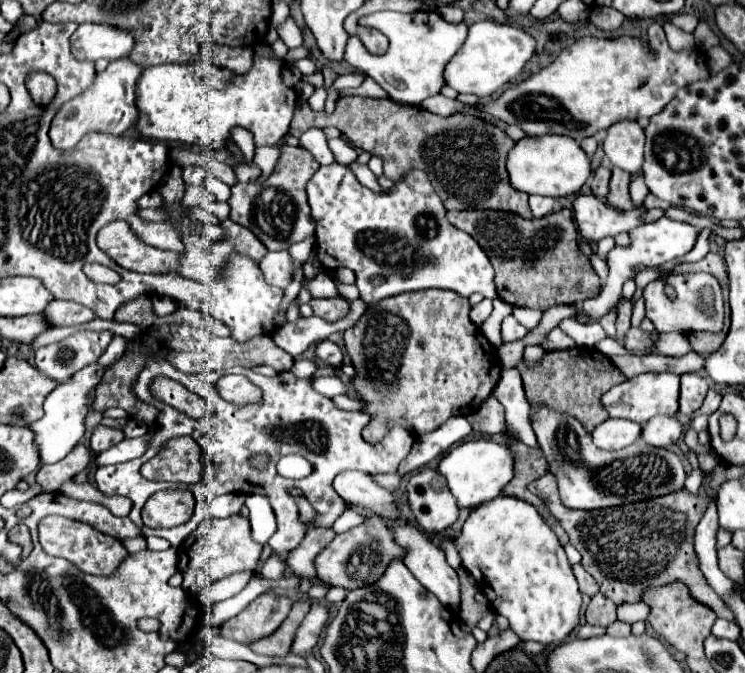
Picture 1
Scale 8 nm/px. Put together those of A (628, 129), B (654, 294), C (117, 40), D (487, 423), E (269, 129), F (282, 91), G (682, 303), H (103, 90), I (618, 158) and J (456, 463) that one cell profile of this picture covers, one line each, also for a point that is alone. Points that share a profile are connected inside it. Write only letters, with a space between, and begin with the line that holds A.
A I
B G
C
D
E F
H
J

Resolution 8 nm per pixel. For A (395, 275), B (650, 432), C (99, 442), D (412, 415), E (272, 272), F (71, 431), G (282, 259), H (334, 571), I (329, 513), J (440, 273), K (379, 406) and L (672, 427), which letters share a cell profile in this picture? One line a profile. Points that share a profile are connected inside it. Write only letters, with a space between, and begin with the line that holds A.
A J
B L
C
D K
E G
F
H
I

